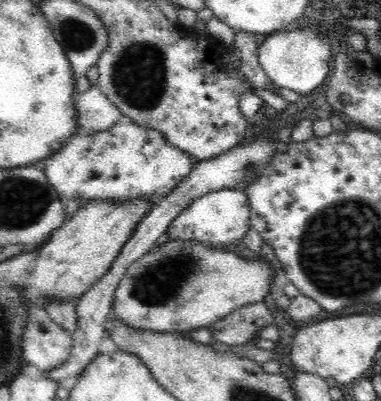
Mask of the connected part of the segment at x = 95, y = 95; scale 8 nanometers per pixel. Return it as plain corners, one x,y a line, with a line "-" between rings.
97,86
79,94
75,106
80,129
89,134
108,130
124,118
120,110
104,97

